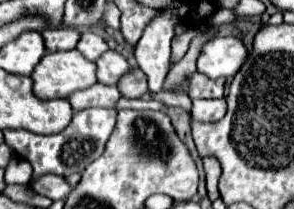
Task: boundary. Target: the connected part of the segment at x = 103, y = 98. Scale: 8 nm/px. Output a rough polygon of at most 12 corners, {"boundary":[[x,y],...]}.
{"boundary":[[94,83],[68,97],[74,111],[114,107],[118,87]]}

